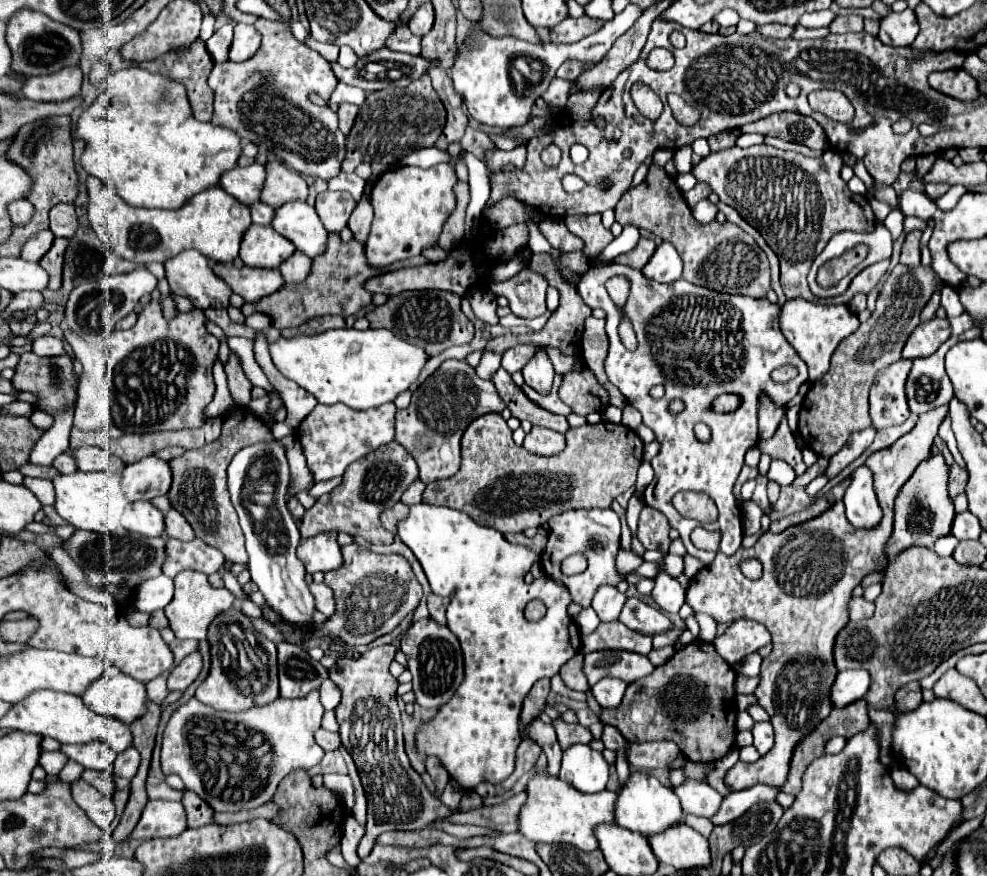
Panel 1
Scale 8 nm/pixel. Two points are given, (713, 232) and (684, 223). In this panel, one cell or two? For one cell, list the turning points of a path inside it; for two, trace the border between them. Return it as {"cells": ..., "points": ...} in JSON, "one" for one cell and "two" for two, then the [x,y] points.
{"cells":"one","points":[[699,231]]}

